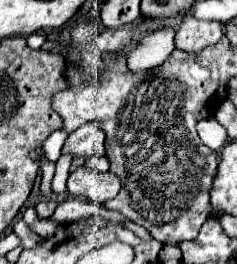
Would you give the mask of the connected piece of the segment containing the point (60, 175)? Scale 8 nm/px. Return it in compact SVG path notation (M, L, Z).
M62 154L60 160L56 162L56 172L54 172L54 178L52 178L52 190L56 194L66 190L66 180L70 176L70 162L72 162L72 158L74 156L70 156L70 154Z

